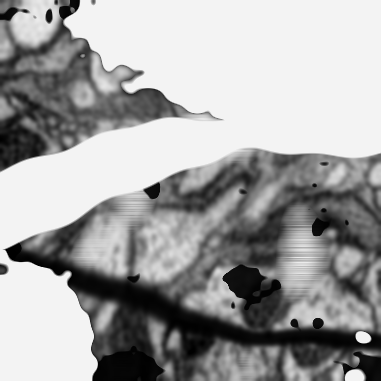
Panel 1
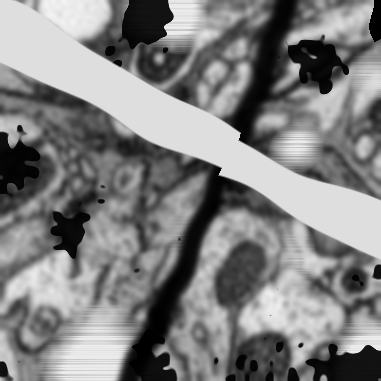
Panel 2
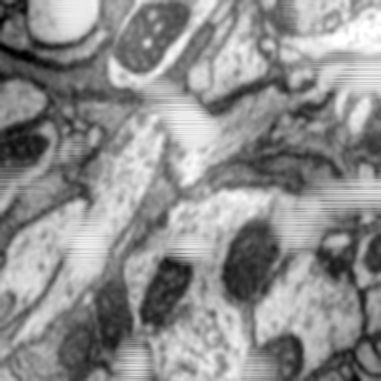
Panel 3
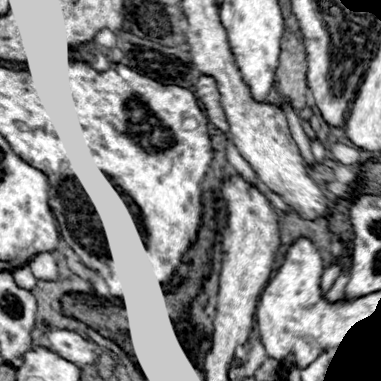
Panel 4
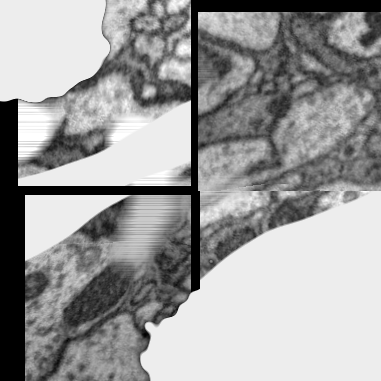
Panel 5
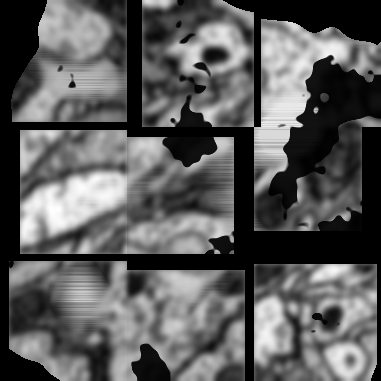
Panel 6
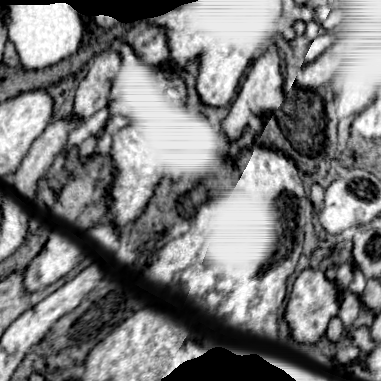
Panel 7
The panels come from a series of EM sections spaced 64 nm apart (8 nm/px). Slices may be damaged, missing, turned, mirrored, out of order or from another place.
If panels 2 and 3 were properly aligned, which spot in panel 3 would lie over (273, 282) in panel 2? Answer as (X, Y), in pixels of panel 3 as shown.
(286, 273)

